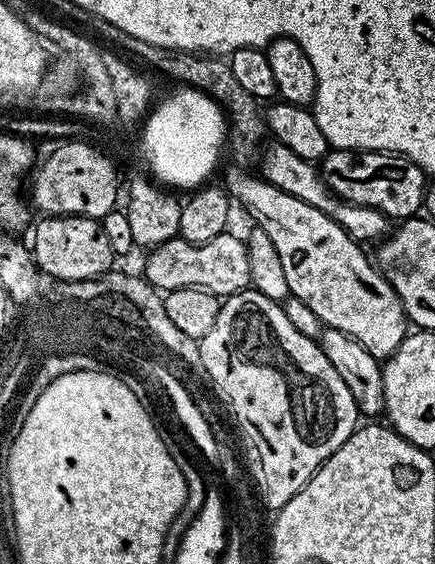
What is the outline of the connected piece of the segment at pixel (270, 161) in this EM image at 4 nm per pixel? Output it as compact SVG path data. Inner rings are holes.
M276 142L270 143L270 145L261 160L261 170L259 170L260 175L267 182L281 188L287 195L297 196L298 199L305 200L315 208L320 208L327 216L345 227L347 234L360 243L365 244L367 240L373 240L377 237L380 239L388 231L389 222L386 215L380 213L379 210L369 209L368 206L351 205L350 202L336 197L328 189L320 169L314 163L297 156L295 152L285 148L284 145Z

